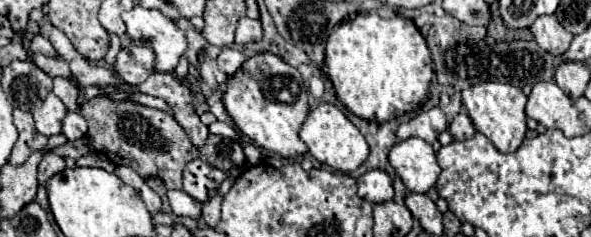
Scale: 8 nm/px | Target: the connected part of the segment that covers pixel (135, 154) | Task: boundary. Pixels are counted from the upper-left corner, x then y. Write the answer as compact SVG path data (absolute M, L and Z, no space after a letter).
M63 77L53 79L53 93L64 103L67 110L80 113L89 125L89 137L95 151L105 153L113 165L129 165L141 177L157 177L167 189L183 189L181 173L185 165L199 157L199 149L193 147L183 127L173 115L139 105L135 101L111 101L105 97L89 99L87 105L77 107L78 90Z

